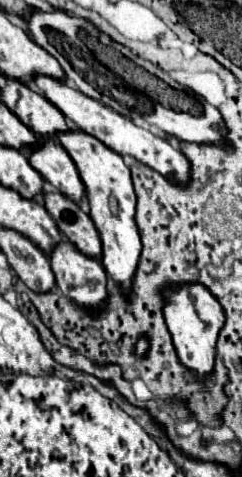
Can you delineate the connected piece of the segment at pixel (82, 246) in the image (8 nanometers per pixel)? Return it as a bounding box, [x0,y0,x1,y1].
[42,192,102,260]

